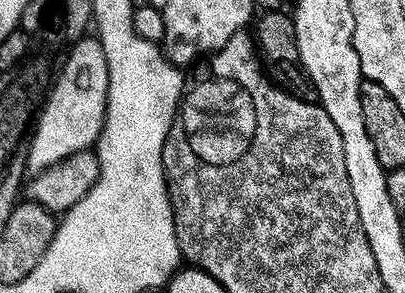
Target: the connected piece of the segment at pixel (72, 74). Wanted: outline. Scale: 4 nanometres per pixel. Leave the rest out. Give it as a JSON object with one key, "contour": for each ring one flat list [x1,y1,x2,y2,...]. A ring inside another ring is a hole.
{"contour":[[83,35,82,39,75,40,69,45,64,59,60,64,60,71,55,75,50,91,46,93,46,103,38,113,34,131,30,137,30,147,26,153,26,163,31,169,41,170,68,158,77,152,93,149,102,132,102,123,106,117,106,95,108,94,108,64,105,62,104,50,101,42,93,35]]}

